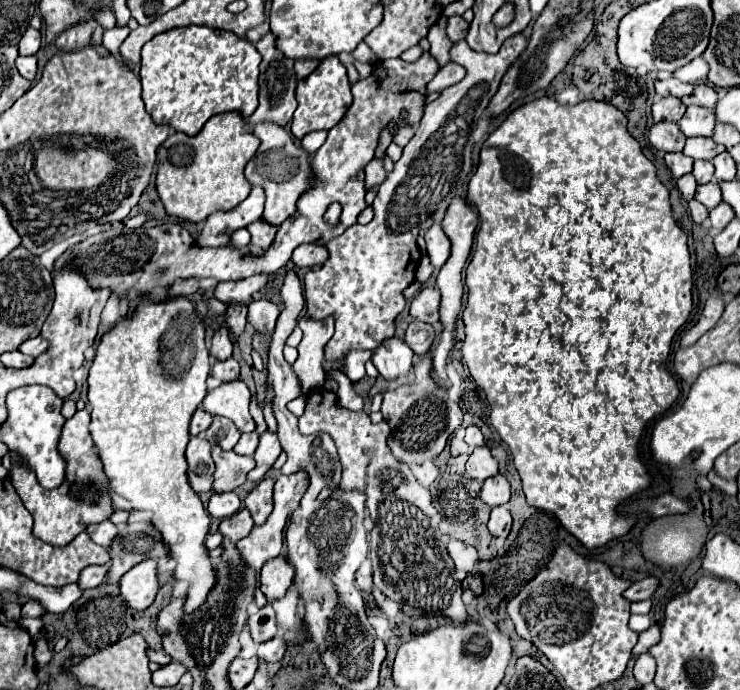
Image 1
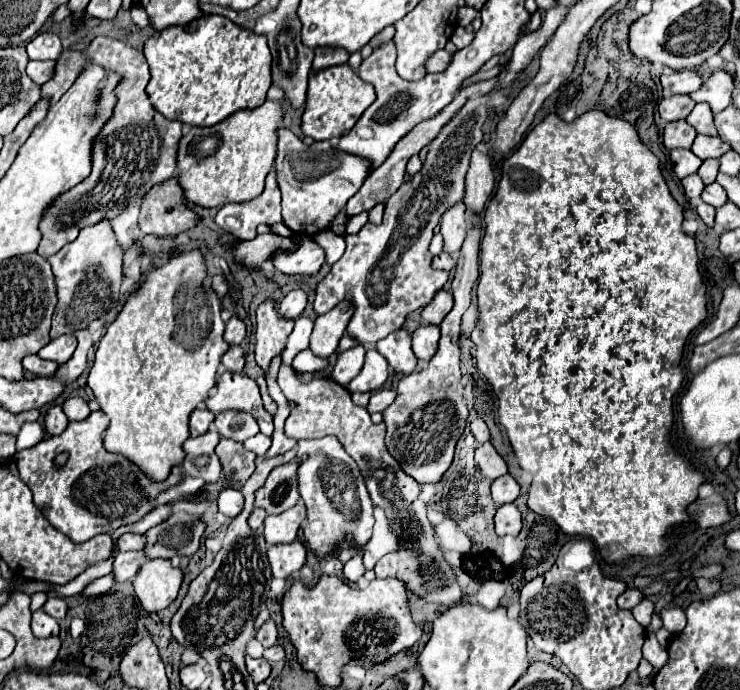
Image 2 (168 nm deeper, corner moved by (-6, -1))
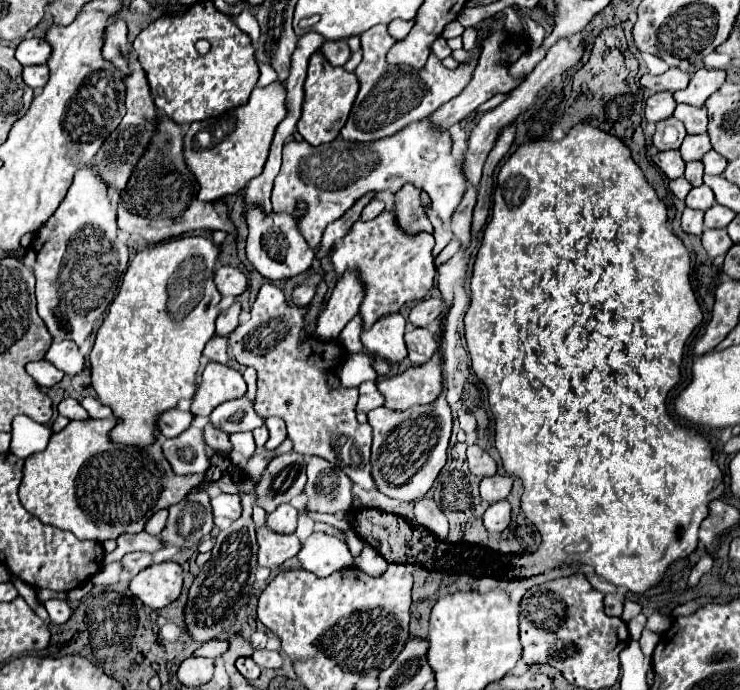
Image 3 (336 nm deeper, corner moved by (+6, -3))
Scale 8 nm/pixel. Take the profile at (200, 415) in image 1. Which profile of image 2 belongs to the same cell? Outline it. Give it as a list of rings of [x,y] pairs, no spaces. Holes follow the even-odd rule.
[[[194,410],[190,414],[190,436],[200,436],[210,430],[210,424],[214,420],[214,414],[210,410]]]

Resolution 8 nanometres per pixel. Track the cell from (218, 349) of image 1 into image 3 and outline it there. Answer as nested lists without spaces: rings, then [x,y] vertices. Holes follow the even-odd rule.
[[[232,304],[228,310],[220,312],[220,316],[216,318],[216,334],[230,336],[232,330],[238,326],[238,314],[240,314],[240,304]]]

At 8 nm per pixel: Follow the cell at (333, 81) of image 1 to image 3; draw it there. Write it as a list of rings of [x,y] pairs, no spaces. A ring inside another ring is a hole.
[[[314,52],[310,58],[304,92],[306,94],[304,94],[304,104],[302,104],[302,116],[298,120],[298,132],[312,146],[332,142],[340,134],[340,128],[346,124],[346,118],[358,94],[356,76],[352,72],[346,72],[344,68],[330,66],[320,52]]]

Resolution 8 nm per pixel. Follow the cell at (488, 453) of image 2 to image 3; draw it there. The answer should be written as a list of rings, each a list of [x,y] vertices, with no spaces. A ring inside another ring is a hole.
[[[480,446],[468,448],[468,466],[470,466],[470,472],[480,478],[496,474],[496,462]]]

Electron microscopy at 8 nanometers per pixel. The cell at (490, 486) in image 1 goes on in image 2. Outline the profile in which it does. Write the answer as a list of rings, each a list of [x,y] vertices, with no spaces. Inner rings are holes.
[[[510,474],[500,476],[500,478],[496,478],[492,482],[492,498],[494,498],[494,502],[498,506],[514,502],[518,498],[518,494],[520,494],[520,486],[518,486],[518,482]]]

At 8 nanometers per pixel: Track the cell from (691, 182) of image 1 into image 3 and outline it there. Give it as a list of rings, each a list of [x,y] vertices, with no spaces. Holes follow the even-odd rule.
[[[676,178],[676,180],[672,180],[670,182],[670,190],[674,192],[674,196],[678,198],[678,200],[684,200],[686,198],[686,194],[690,192],[690,182],[686,180],[686,178]]]

